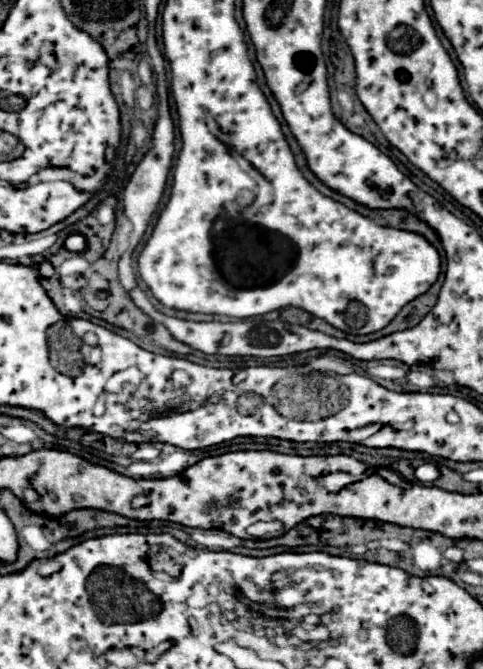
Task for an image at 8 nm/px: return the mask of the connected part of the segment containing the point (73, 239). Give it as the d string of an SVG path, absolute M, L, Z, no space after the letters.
M74 232L64 240L64 247L70 252L84 252L86 250L86 236L80 232Z

